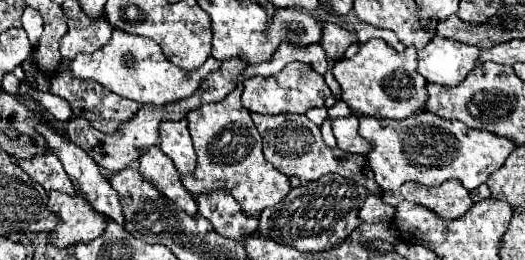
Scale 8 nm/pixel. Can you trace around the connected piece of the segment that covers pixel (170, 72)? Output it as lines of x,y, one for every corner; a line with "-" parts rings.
113,29
111,39
101,49
93,53
79,53
75,59
61,59
57,73
71,71
73,77
93,79
103,87
111,89
113,93
133,99
141,105
167,105
167,103
191,97
199,89
199,83
207,77
207,73
217,71
219,67
221,67
221,61
217,61
215,57
209,57
195,71
179,69
171,61
167,61
163,51
153,41
139,35
125,33
121,29

